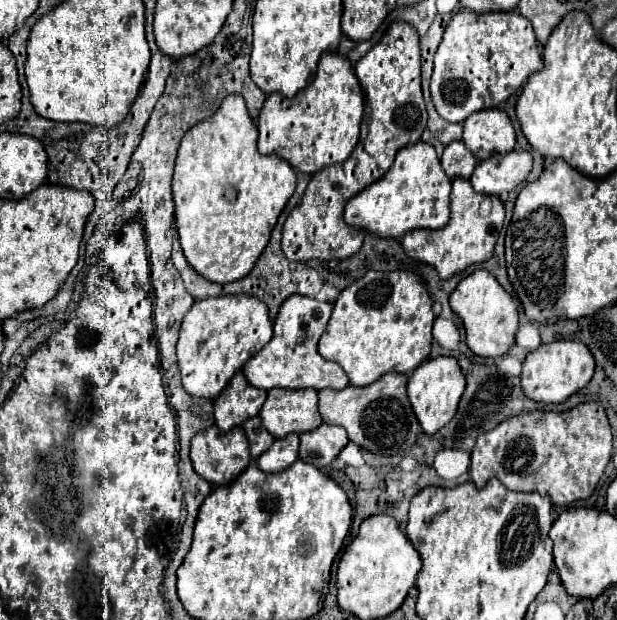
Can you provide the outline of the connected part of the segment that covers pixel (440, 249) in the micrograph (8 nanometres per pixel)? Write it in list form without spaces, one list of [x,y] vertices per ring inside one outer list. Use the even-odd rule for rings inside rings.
[[[454,178],[452,180],[452,196],[450,196],[450,222],[442,230],[410,230],[404,234],[402,246],[404,252],[420,262],[426,262],[438,270],[442,278],[450,278],[464,268],[484,262],[492,256],[494,244],[498,240],[498,234],[502,230],[504,222],[504,204],[496,196],[486,196],[474,192],[468,180]],[[490,198],[492,200],[492,210],[482,216],[480,214],[480,204]]]

